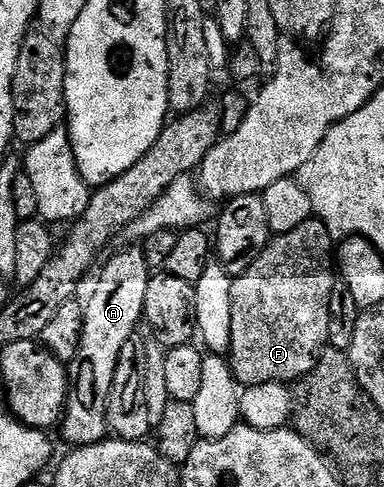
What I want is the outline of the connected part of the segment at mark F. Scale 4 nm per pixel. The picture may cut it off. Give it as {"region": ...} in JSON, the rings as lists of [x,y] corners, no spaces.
{"region":[[[313,216],[306,224],[298,224],[294,232],[275,235],[268,247],[246,268],[246,272],[232,279],[230,300],[234,308],[232,321],[232,375],[241,387],[283,382],[295,384],[306,377],[319,362],[328,346],[330,332],[330,296],[338,281],[334,269],[334,240],[319,218]]]}

